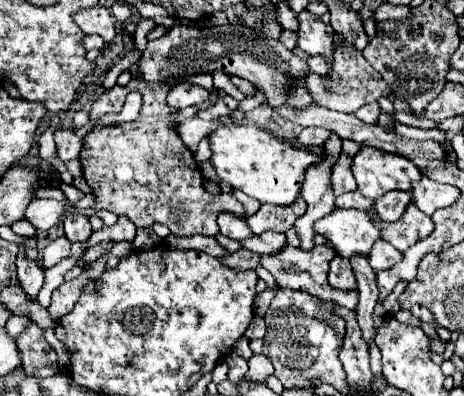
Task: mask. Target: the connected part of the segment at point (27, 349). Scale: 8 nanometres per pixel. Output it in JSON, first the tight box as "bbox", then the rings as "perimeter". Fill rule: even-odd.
{"bbox":[17,323,59,377],"perimeter":[[[35,323],[17,337],[17,347],[19,347],[23,369],[27,375],[51,377],[59,371],[57,353],[43,339],[43,331]]]}

